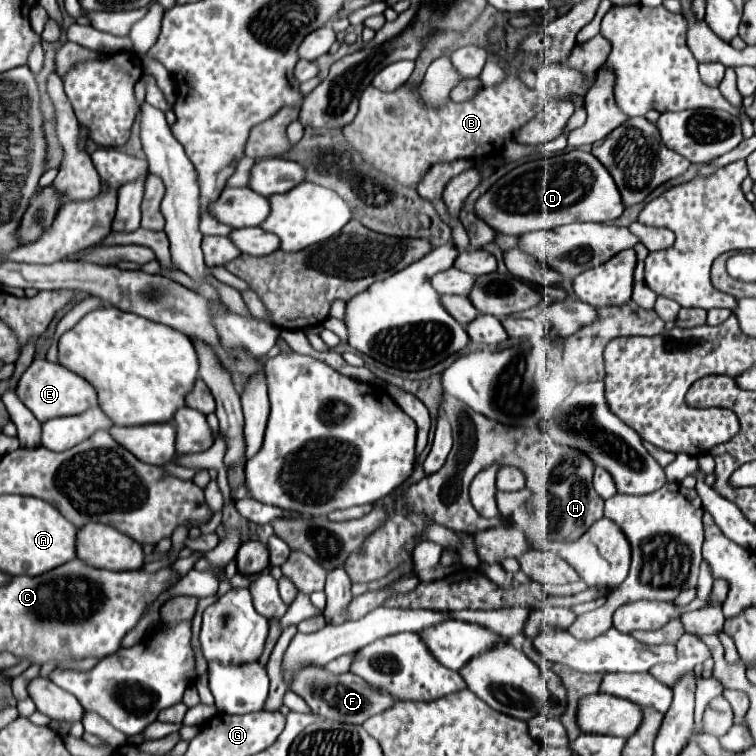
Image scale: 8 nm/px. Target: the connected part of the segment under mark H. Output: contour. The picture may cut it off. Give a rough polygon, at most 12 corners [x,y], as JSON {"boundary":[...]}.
{"boundary":[[557,445],[549,537],[573,541],[603,517],[593,465]]}

